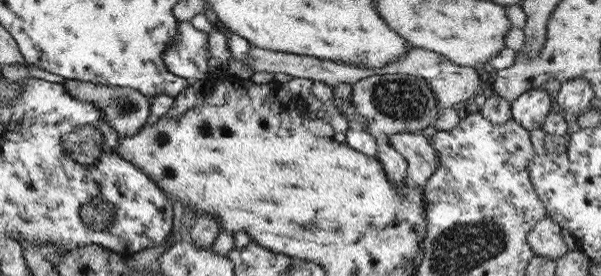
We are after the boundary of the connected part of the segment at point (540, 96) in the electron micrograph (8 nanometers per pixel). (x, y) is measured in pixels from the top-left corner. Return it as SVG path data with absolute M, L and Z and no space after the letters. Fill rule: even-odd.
M543 87L521 93L510 103L511 119L526 131L541 129L545 116L553 104Z

